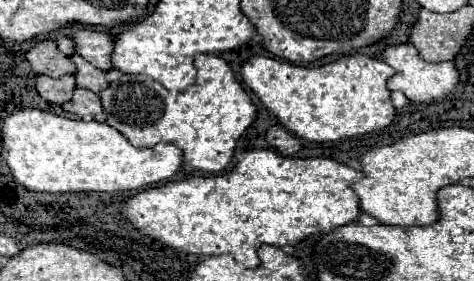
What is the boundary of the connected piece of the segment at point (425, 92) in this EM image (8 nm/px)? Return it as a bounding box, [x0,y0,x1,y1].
[382,44,458,102]

